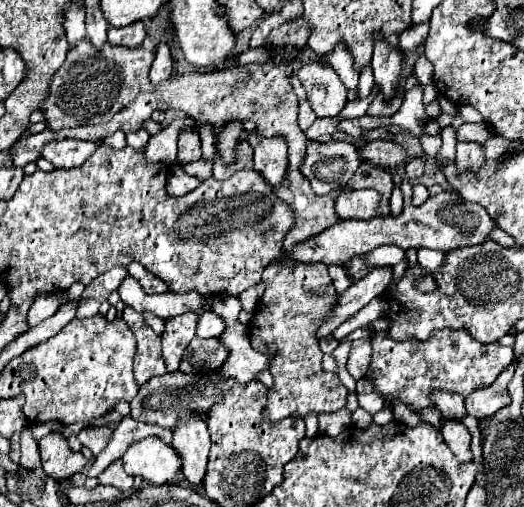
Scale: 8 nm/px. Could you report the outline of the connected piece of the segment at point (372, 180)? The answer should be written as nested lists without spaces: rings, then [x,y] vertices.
[[[363,162],[357,172],[353,174],[353,178],[349,180],[349,188],[373,188],[379,194],[383,194],[381,206],[379,206],[379,214],[387,216],[389,208],[385,208],[385,200],[389,200],[391,190],[393,190],[393,180],[391,180],[391,172],[381,168],[381,166],[373,166],[369,162]]]

